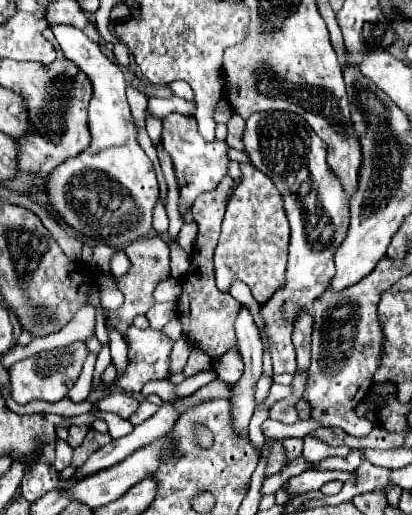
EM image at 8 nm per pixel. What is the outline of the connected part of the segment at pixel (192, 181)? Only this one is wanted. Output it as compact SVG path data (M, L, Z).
M171 113L163 119L163 135L161 135L161 143L165 147L165 151L171 155L173 159L173 167L175 167L175 175L177 175L177 183L181 189L181 201L179 201L179 211L185 213L187 207L193 205L193 199L203 193L203 191L211 191L217 187L217 183L227 175L227 143L225 141L213 141L207 143L199 131L197 131L197 121L195 117L185 117L179 113Z

